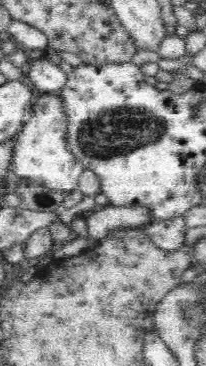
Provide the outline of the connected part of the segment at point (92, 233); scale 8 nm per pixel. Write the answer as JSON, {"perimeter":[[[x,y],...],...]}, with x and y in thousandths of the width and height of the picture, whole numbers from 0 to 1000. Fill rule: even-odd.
{"perimeter":[[[539,566],[447,582],[417,596],[427,642],[442,661],[481,661],[534,631],[587,626],[675,626],[723,601],[684,566]]]}

